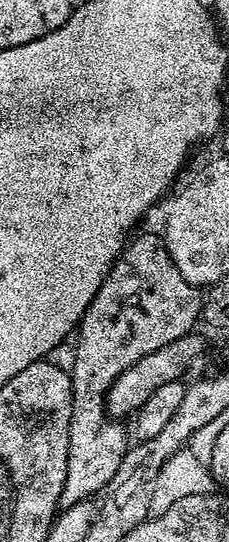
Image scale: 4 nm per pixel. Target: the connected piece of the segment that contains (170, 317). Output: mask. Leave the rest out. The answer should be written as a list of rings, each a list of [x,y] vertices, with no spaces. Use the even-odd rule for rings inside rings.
[[[162,234],[138,235],[128,242],[123,254],[111,266],[111,272],[105,277],[101,289],[97,289],[97,297],[93,297],[89,309],[85,309],[77,328],[79,339],[74,340],[75,360],[73,369],[69,372],[73,393],[73,417],[69,423],[69,469],[65,477],[65,489],[61,489],[59,498],[59,506],[63,509],[95,497],[91,495],[98,496],[106,492],[113,477],[117,477],[117,469],[125,466],[129,450],[128,428],[126,431],[120,420],[112,419],[107,414],[107,394],[113,381],[117,381],[117,377],[121,377],[125,369],[137,365],[141,357],[192,334],[196,330],[195,322],[198,324],[201,319],[203,295],[200,288],[185,281],[185,277],[177,273],[177,265],[173,265],[169,257]]]

